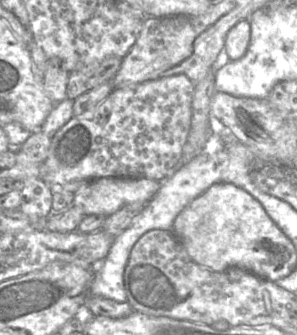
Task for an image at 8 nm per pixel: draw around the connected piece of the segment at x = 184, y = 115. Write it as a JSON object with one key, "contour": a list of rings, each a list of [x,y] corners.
{"contour":[[[177,74],[157,80],[150,80],[132,87],[113,89],[108,97],[94,110],[79,116],[73,116],[64,126],[62,126],[51,136],[51,143],[47,157],[41,164],[40,178],[52,190],[55,188],[63,188],[72,192],[73,194],[83,183],[103,177],[148,178],[156,181],[164,181],[173,168],[177,166],[182,156],[183,148],[190,130],[194,91],[195,83],[184,74]]]}

